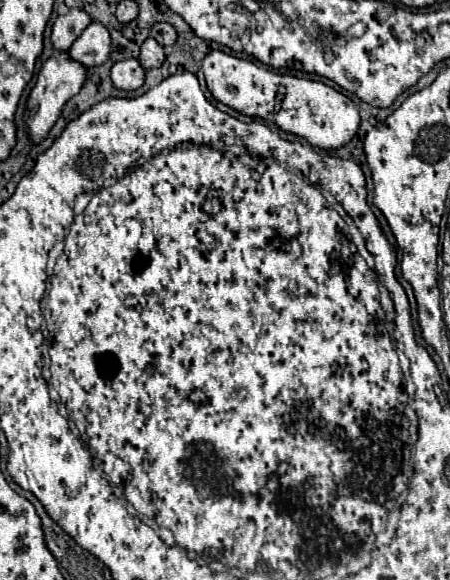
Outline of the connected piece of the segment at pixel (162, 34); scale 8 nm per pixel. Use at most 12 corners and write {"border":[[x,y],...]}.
{"border":[[157,22],[151,36],[173,46],[177,32],[169,22]]}

